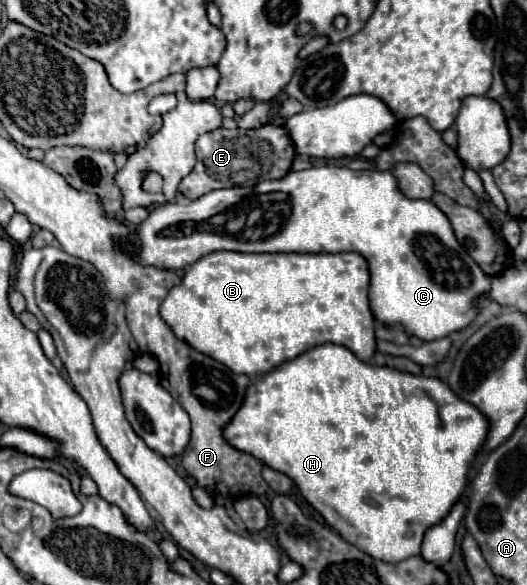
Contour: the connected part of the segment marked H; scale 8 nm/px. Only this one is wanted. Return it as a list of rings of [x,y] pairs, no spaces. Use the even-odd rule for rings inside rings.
[[[324,343],[314,349],[308,349],[306,353],[298,355],[292,361],[282,363],[280,367],[276,367],[274,371],[266,373],[256,383],[252,383],[252,387],[248,387],[244,407],[240,407],[240,411],[236,413],[236,419],[232,419],[232,423],[228,423],[228,427],[224,429],[224,437],[238,451],[248,451],[248,453],[256,455],[256,459],[264,461],[268,467],[286,473],[298,485],[302,497],[326,519],[326,523],[332,529],[336,529],[342,535],[344,541],[360,547],[364,553],[372,555],[374,559],[380,559],[386,563],[398,563],[398,561],[404,561],[404,559],[420,553],[424,533],[430,527],[438,525],[450,513],[454,503],[462,497],[474,457],[482,449],[482,445],[488,437],[488,419],[482,411],[478,411],[470,403],[464,403],[448,387],[448,383],[440,377],[402,373],[392,367],[376,367],[376,365],[360,361],[350,349],[346,349],[342,345]],[[408,531],[412,531],[414,535],[406,537]]]

